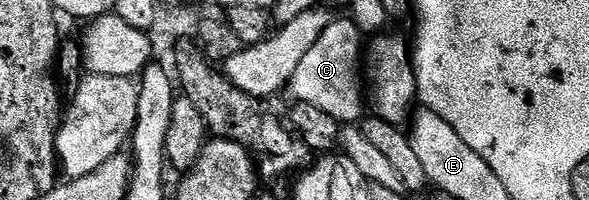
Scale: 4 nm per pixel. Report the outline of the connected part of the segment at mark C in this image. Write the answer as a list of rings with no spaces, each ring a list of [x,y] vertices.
[[[336,18],[325,29],[321,38],[314,43],[297,71],[291,76],[289,93],[300,104],[315,106],[332,115],[333,118],[345,125],[353,125],[362,120],[363,113],[363,77],[361,60],[363,57],[363,35],[353,19]]]

